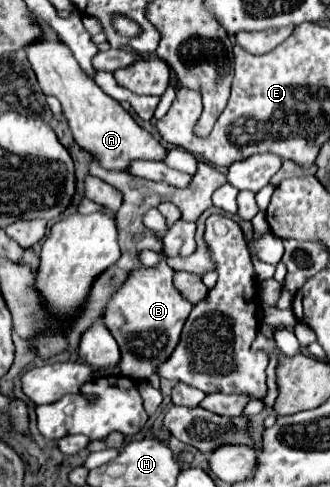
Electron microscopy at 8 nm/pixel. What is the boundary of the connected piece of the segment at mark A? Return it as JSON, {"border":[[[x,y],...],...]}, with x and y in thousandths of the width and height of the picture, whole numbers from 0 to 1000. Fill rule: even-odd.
{"border":[[[127,47],[127,60],[133,76],[79,101],[85,125],[109,150],[121,183],[139,195],[164,195],[188,211],[188,232],[212,257],[224,290],[267,310],[279,326],[297,326],[303,343],[345,351],[388,351],[394,335],[412,326],[497,331],[509,306],[491,302],[491,294],[479,294],[442,265],[430,265],[358,207],[327,199],[279,162],[261,158],[218,105],[176,80],[152,51]]]}

